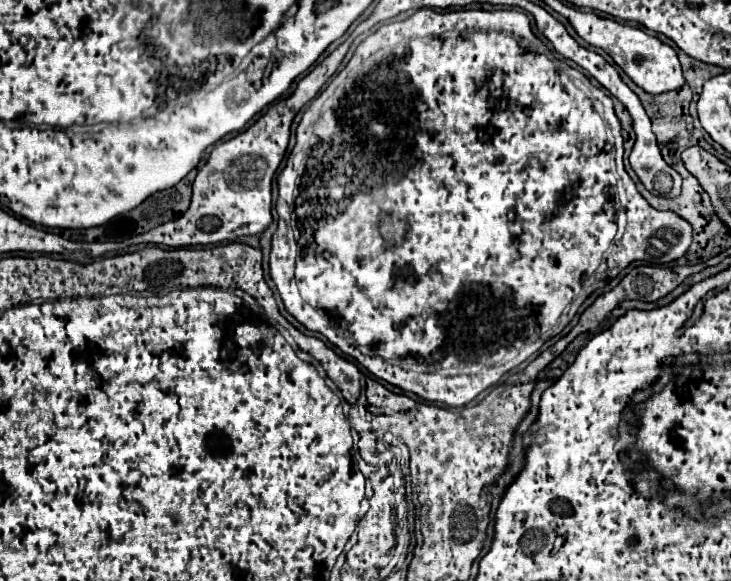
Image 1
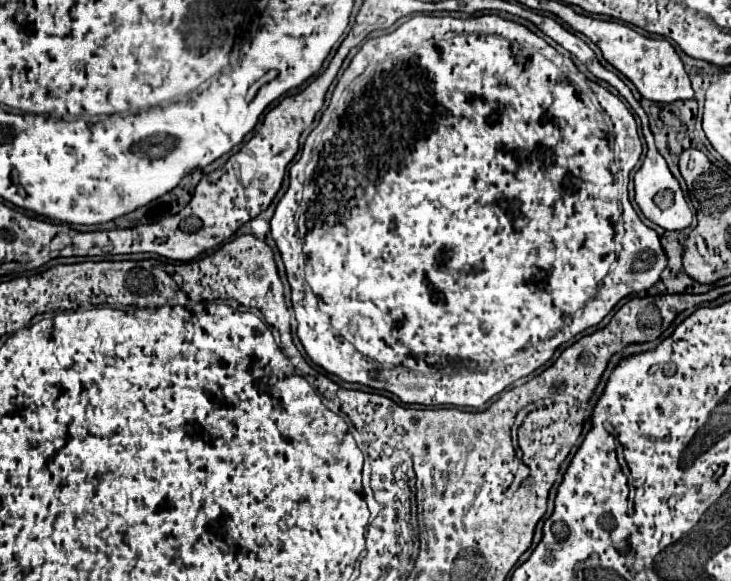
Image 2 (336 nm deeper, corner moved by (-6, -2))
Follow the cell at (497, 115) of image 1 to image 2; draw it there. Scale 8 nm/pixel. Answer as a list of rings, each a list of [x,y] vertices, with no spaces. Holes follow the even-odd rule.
[[[416,15],[412,19],[408,19],[406,23],[402,23],[396,31],[392,33],[384,33],[380,37],[372,37],[368,39],[360,51],[354,55],[354,59],[350,61],[348,69],[344,71],[342,79],[338,81],[328,108],[323,112],[318,127],[308,135],[304,149],[302,149],[302,157],[300,161],[296,161],[289,170],[290,187],[280,199],[278,203],[278,211],[274,211],[274,217],[270,221],[270,229],[272,229],[272,239],[276,241],[276,247],[280,251],[280,257],[284,261],[286,276],[290,287],[292,287],[292,305],[296,311],[296,321],[298,321],[298,339],[304,345],[304,351],[308,353],[308,357],[320,365],[324,371],[338,375],[344,381],[350,383],[362,383],[374,389],[386,389],[390,393],[394,393],[396,397],[400,397],[403,403],[418,403],[418,405],[448,405],[456,408],[470,407],[479,409],[490,401],[494,395],[502,393],[506,387],[510,387],[516,379],[530,375],[532,371],[536,371],[538,367],[542,367],[546,361],[550,361],[550,357],[554,355],[554,351],[562,345],[568,343],[572,337],[576,337],[578,333],[582,333],[584,329],[598,325],[612,309],[614,305],[634,293],[640,291],[648,291],[658,279],[660,273],[666,269],[668,265],[668,257],[666,251],[660,243],[660,237],[654,229],[646,227],[642,223],[642,219],[636,215],[634,207],[628,201],[628,175],[634,169],[634,165],[640,159],[642,153],[642,141],[638,137],[636,131],[636,121],[630,113],[630,109],[616,97],[612,95],[608,89],[600,87],[598,83],[586,79],[584,73],[576,73],[576,65],[572,63],[570,57],[558,53],[552,45],[548,45],[542,37],[538,37],[534,31],[530,31],[526,25],[502,19],[500,15],[478,15],[478,17],[468,17],[468,19],[460,19],[460,17],[432,17],[432,15]]]

